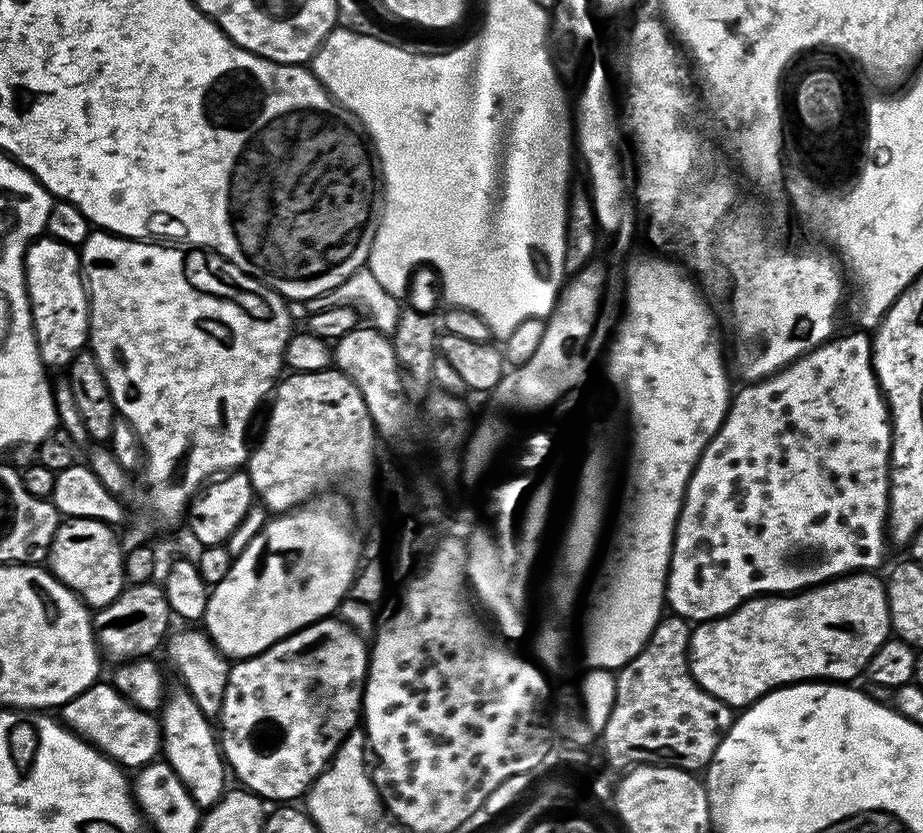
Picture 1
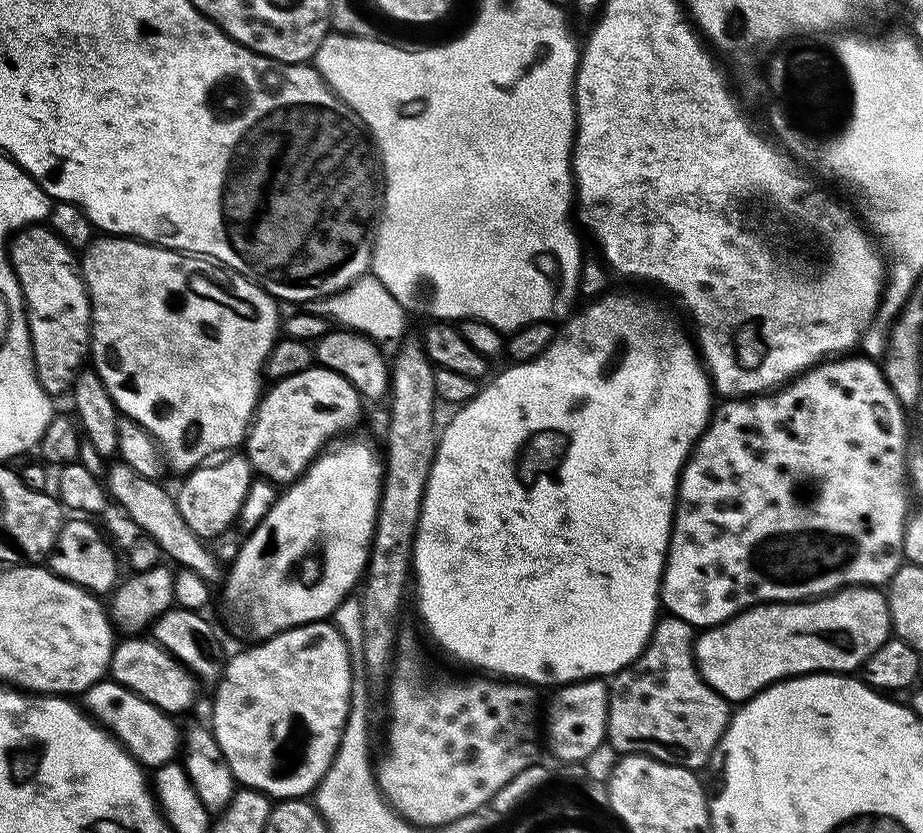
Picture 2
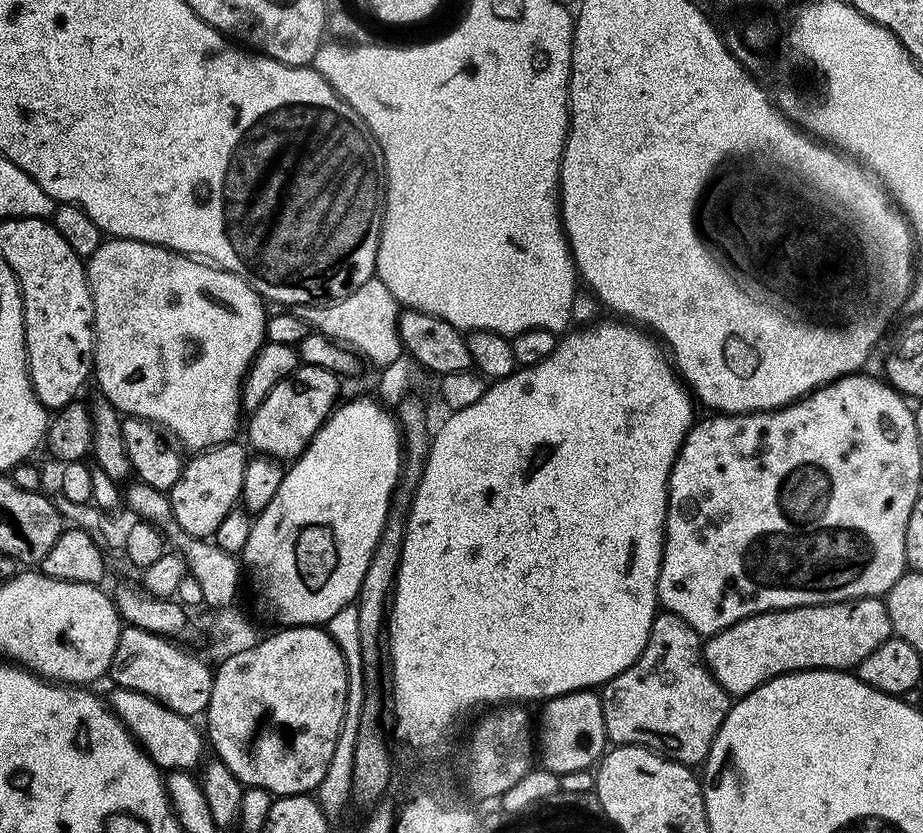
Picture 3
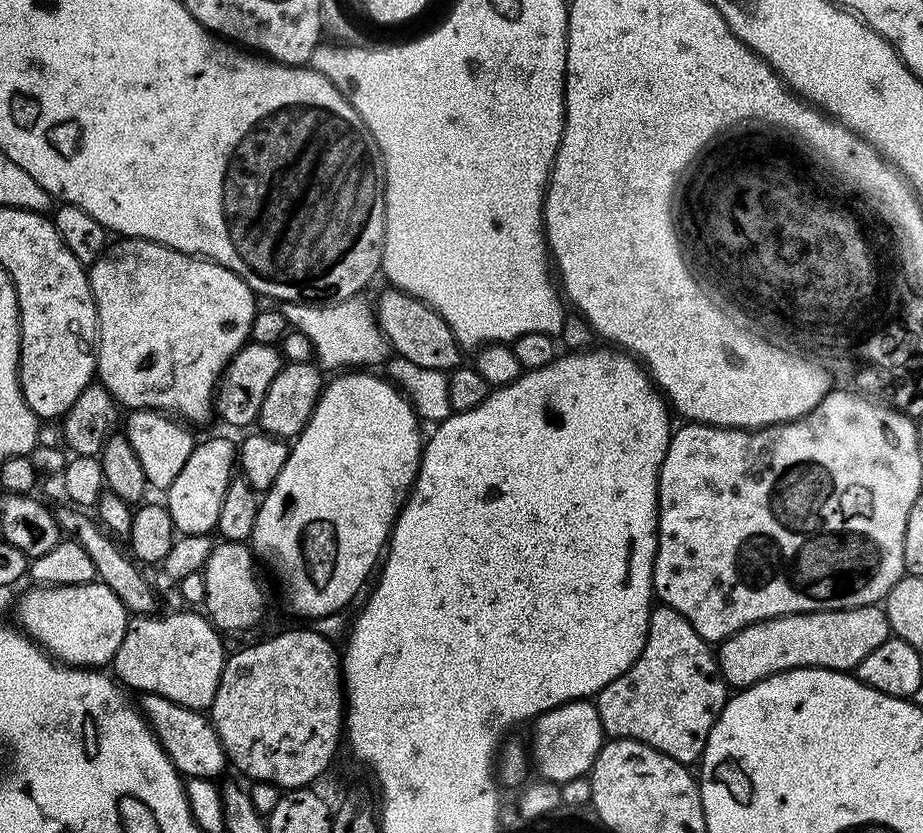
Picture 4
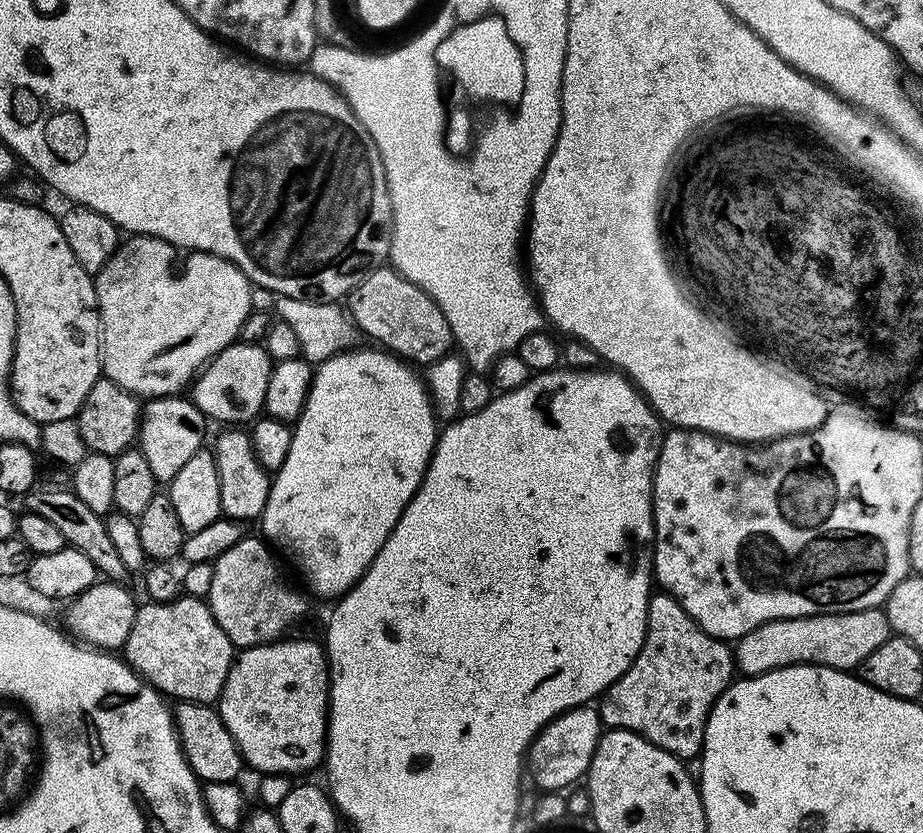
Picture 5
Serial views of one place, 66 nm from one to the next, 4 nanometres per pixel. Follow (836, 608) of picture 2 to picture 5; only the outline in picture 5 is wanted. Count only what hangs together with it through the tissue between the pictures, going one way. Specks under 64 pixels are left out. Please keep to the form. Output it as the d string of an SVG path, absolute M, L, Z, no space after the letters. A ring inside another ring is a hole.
M883 607L771 620L735 641L734 664L744 676L757 676L791 664L824 664L828 668L856 670L889 635L888 614Z

